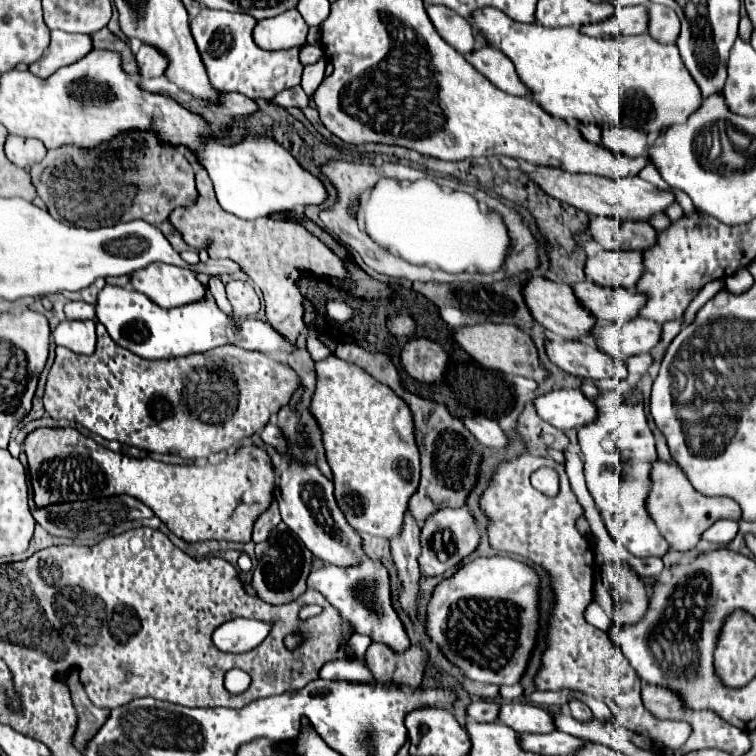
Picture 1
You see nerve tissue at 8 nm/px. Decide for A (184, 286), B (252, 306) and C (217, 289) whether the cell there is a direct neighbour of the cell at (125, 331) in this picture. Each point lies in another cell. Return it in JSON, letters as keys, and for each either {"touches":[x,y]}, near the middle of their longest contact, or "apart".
{"A":{"touches":[165,307]},"B":{"touches":[243,316]},"C":{"touches":[218,305]}}

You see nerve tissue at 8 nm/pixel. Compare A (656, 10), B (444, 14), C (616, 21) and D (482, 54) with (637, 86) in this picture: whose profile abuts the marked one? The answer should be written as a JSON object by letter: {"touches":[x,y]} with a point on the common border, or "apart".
{"A":{"touches":[659,41]},"B":{"touches":[471,27]},"C":{"touches":[610,36]},"D":{"touches":[514,67]}}

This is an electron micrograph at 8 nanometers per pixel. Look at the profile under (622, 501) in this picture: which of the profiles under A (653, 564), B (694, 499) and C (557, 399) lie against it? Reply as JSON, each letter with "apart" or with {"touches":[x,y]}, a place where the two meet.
{"A":{"touches":[654,556]},"B":{"touches":[647,508]},"C":{"touches":[594,419]}}

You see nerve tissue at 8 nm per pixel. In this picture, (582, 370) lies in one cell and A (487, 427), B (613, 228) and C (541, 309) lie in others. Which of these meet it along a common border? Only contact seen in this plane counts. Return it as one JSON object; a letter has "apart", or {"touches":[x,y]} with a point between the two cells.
{"A":"apart","B":"apart","C":{"touches":[570,340]}}

